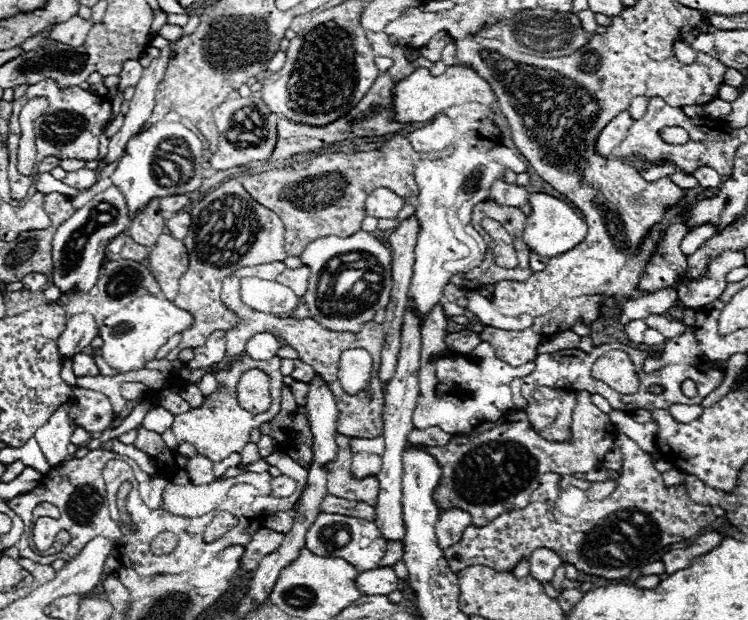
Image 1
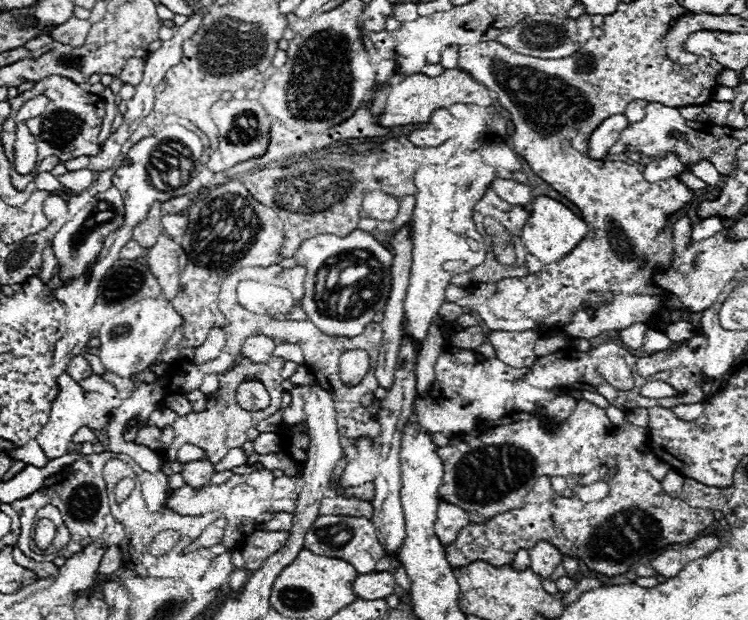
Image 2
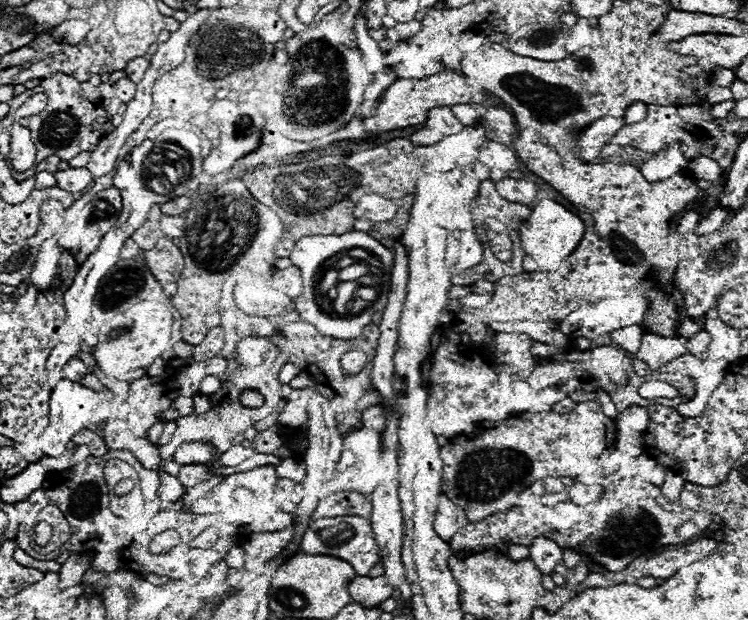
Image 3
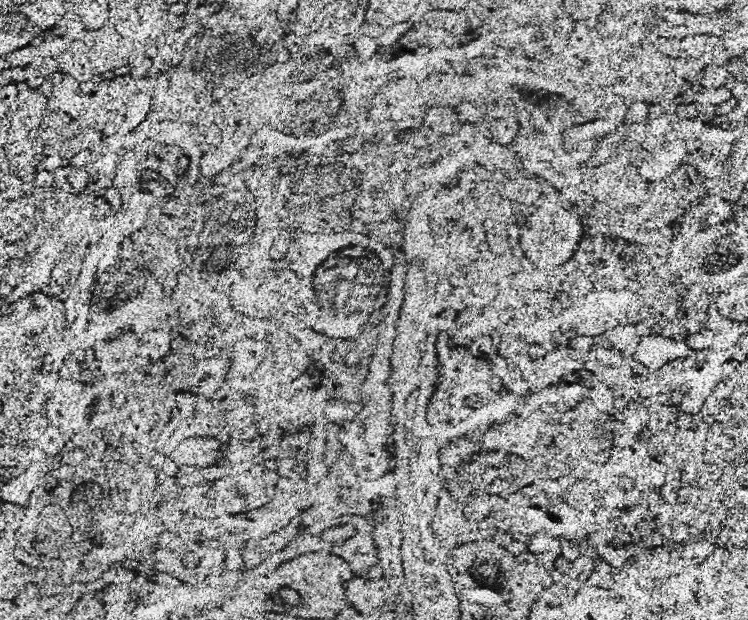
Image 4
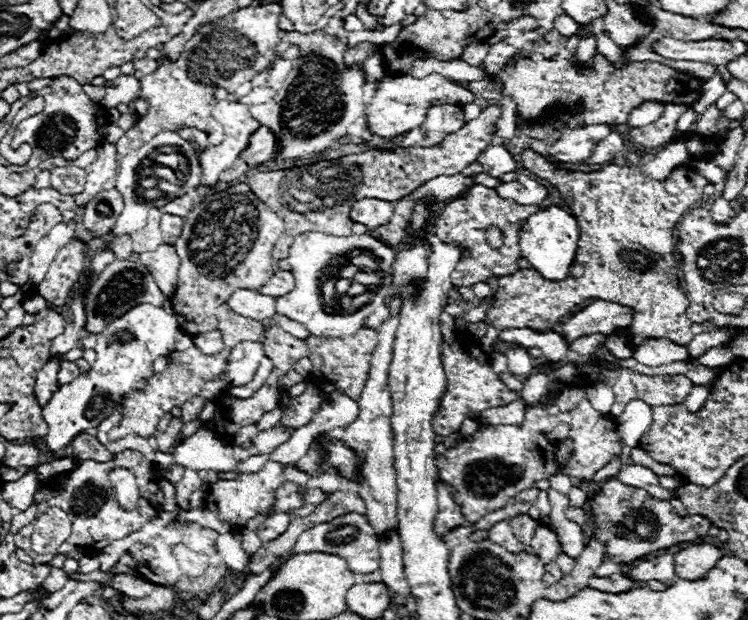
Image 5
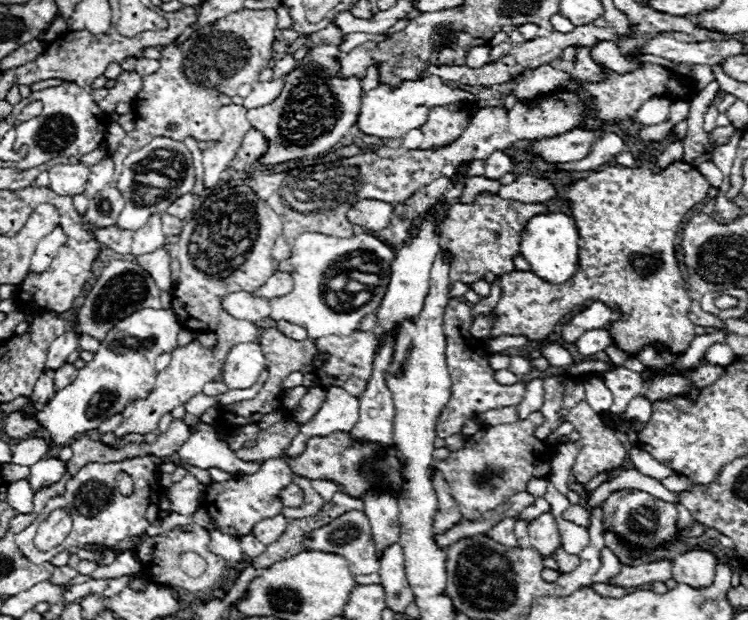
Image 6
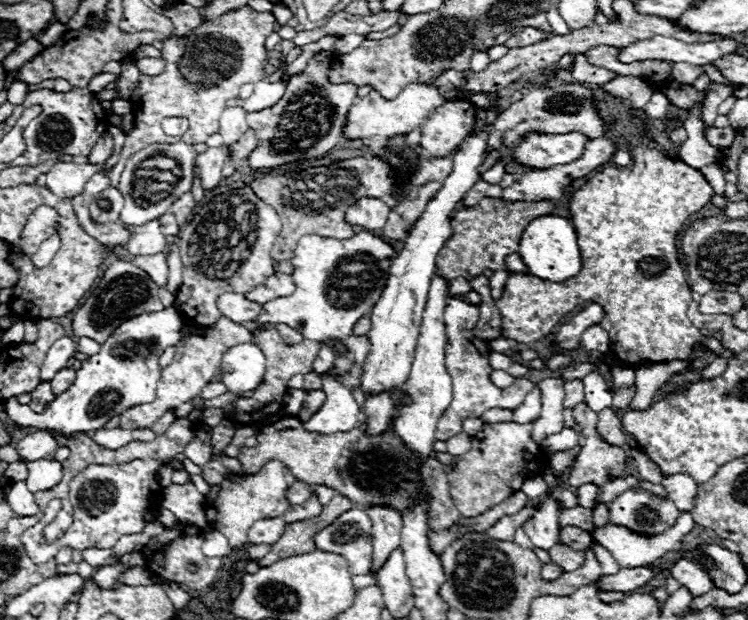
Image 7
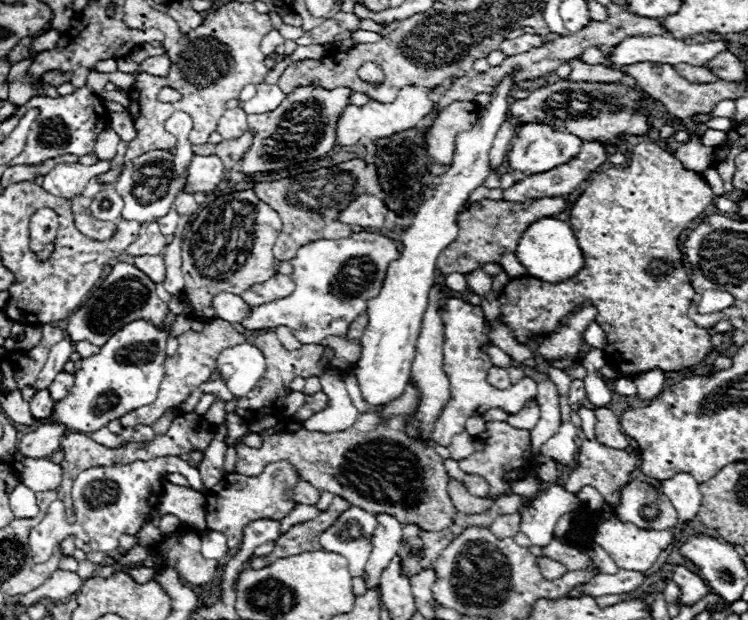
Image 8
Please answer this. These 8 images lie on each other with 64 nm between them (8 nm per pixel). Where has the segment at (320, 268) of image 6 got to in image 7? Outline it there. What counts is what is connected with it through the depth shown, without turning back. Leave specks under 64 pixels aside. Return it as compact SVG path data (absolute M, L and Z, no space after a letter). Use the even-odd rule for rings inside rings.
M370 232L354 234L348 240L304 236L294 250L294 258L290 260L292 266L294 266L294 272L292 272L292 280L296 284L294 294L284 296L284 298L276 298L272 302L266 302L262 314L254 322L258 322L258 324L268 324L268 322L270 324L286 324L286 326L298 330L304 336L304 340L316 340L316 342L324 342L326 338L346 338L346 336L350 336L354 324L366 312L372 310L372 306L380 298L382 286L384 286L382 280L364 284L362 298L354 306L336 306L328 298L326 284L328 284L332 272L338 268L338 262L344 260L344 258L354 258L356 254L366 254L368 258L372 258L378 264L380 274L386 274L390 262L396 258L396 250L386 240L382 240L380 236L374 236Z

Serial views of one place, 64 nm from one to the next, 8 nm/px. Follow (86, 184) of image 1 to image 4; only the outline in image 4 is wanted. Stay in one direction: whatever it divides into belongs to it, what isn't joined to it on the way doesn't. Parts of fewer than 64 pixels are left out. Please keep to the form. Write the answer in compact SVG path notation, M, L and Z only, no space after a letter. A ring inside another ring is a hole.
M62 166L52 172L54 186L58 186L64 192L80 192L86 188L88 174L80 166Z

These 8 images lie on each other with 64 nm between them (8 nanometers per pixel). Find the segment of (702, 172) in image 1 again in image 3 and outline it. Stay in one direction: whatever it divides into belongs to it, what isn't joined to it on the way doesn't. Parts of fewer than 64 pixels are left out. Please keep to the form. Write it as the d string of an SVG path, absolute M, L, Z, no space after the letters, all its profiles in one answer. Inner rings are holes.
M706 156L688 162L688 172L698 180L708 180L708 182L714 182L716 178L722 176L720 166L712 158L706 158Z

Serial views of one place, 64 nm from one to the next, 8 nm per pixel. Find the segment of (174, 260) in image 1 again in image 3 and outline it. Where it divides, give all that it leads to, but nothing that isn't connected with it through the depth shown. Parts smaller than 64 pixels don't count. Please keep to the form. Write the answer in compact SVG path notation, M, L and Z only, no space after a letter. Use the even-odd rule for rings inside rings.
M160 238L156 248L144 252L144 258L146 258L146 266L160 282L164 294L174 296L178 288L178 276L184 268L184 256L180 248L172 240Z

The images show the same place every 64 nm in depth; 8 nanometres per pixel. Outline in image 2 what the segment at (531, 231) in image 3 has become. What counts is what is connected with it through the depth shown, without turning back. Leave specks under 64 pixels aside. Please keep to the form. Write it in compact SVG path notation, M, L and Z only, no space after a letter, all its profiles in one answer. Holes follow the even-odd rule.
M538 196L532 202L532 212L526 226L520 232L520 238L528 254L534 254L542 264L552 264L564 258L568 252L572 252L578 246L578 242L586 236L586 232L588 232L586 222L580 220L570 208L548 196Z

